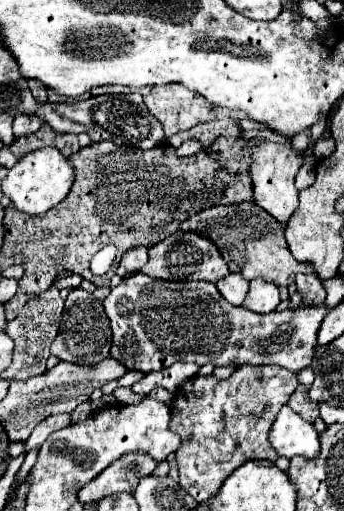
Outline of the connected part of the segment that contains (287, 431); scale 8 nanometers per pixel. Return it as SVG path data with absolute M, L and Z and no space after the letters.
M288 405L282 407L282 413L278 413L278 419L270 429L270 443L278 455L288 459L292 459L294 455L316 459L320 453L318 431Z

